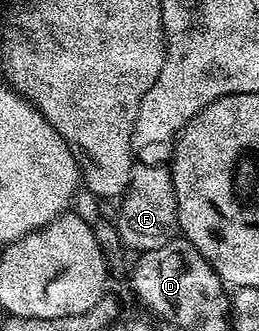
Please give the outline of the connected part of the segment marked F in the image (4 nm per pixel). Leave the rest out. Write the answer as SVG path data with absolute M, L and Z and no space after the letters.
M142 165L134 168L123 196L120 198L121 214L117 217L117 229L121 232L121 241L130 245L136 251L147 249L161 249L169 241L174 240L178 232L177 224L177 200L175 199L175 187L173 186L172 172L165 165Z

